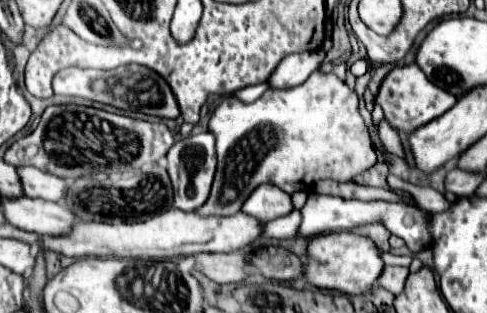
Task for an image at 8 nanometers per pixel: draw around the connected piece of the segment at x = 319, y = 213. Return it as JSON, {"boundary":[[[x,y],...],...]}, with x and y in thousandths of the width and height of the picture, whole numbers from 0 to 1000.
{"boundary":[[[637,617],[628,655],[616,674],[620,674],[620,719],[616,719],[612,751],[624,751],[624,757],[645,757],[645,751],[682,744],[682,738],[719,738],[719,732],[727,732],[735,719],[780,712],[805,751],[817,751],[846,808],[858,808],[858,802],[887,783],[887,757],[879,735],[873,684],[860,665],[838,658],[834,649],[731,642],[731,636],[702,636],[702,629],[682,629],[682,623]]]}

